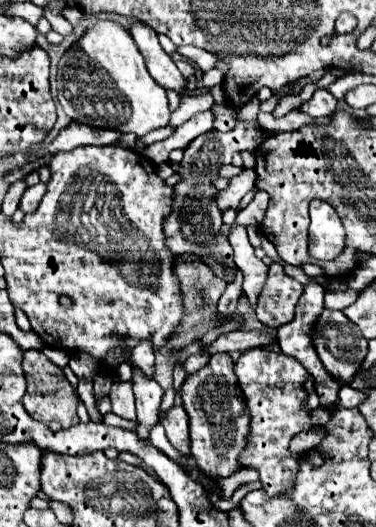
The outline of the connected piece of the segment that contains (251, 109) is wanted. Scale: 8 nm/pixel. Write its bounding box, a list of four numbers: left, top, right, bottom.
[238,96,268,140]

